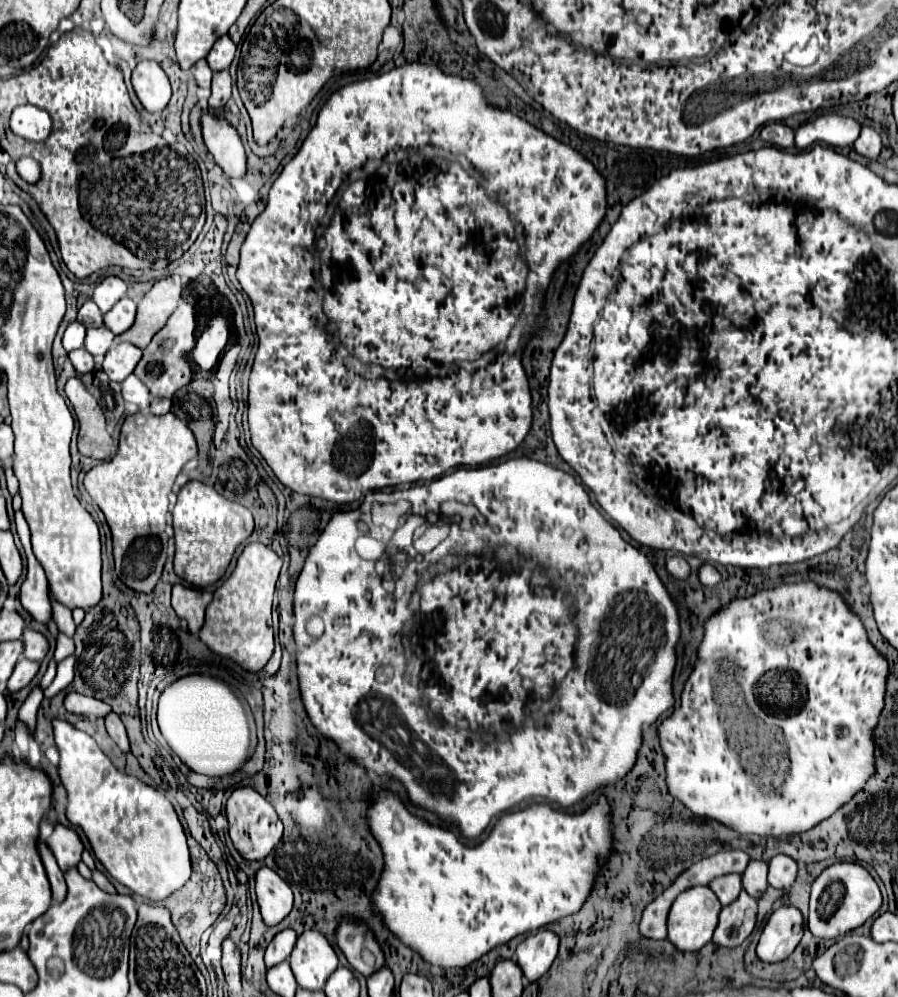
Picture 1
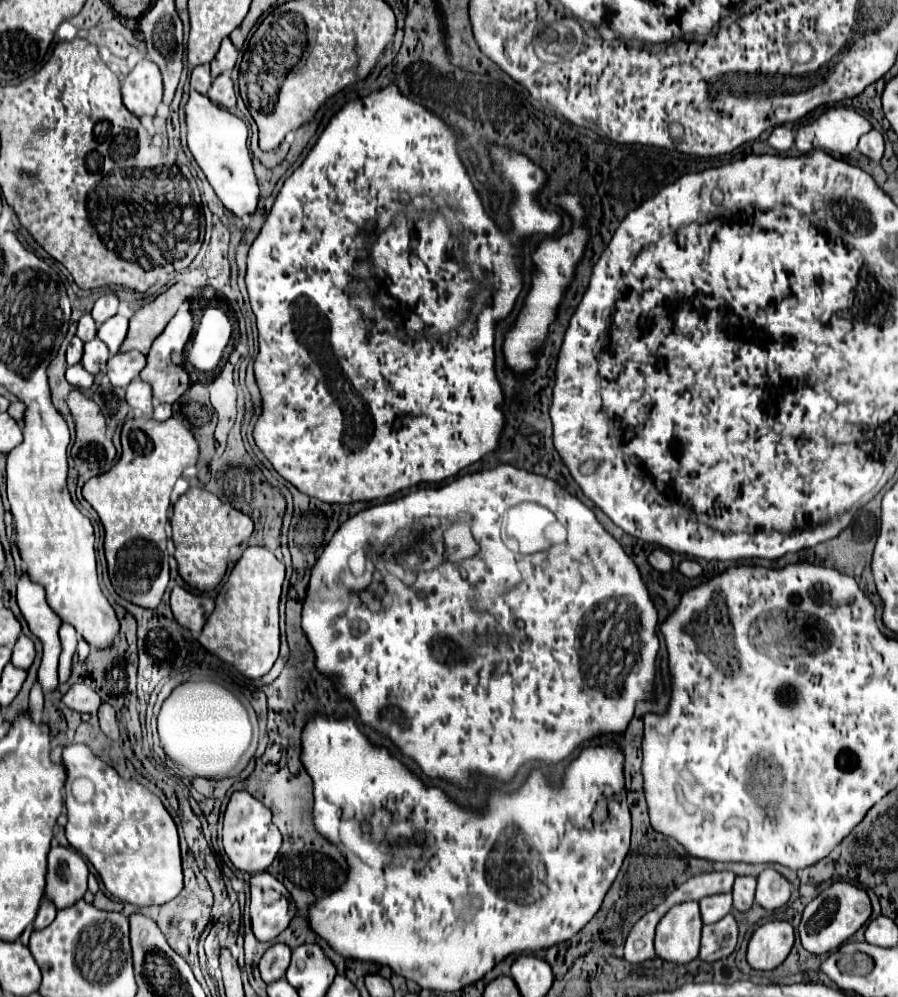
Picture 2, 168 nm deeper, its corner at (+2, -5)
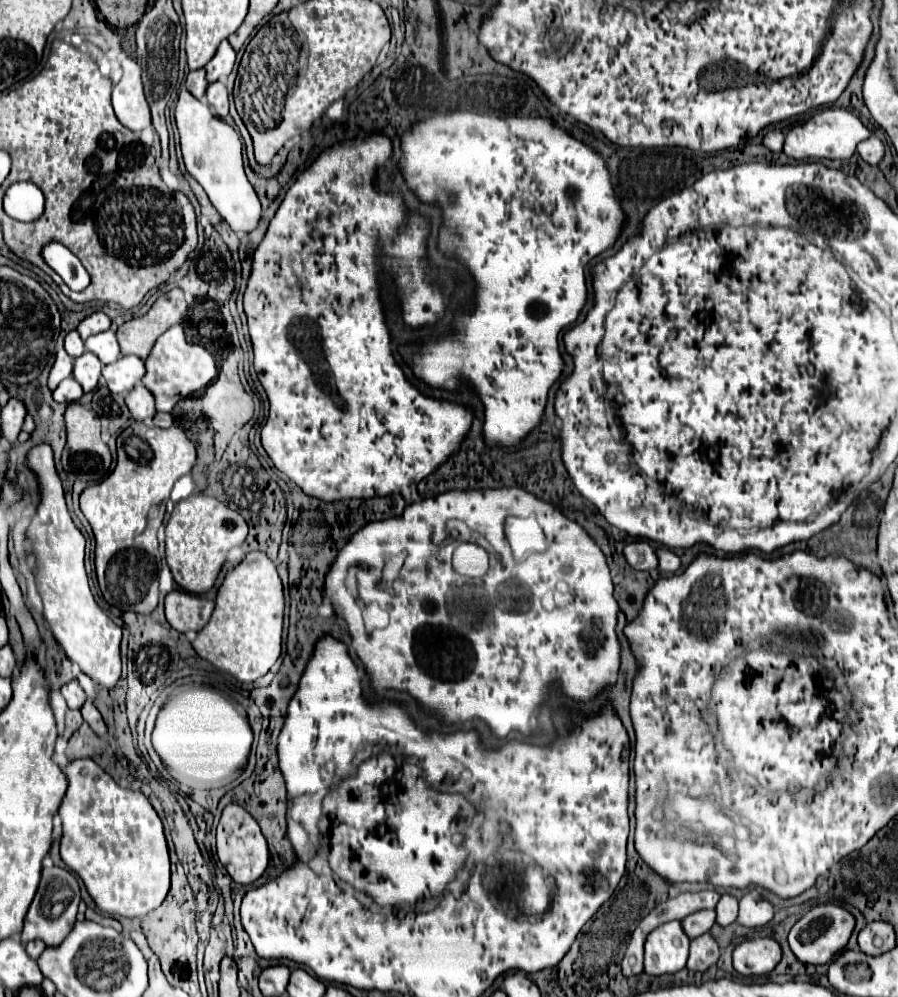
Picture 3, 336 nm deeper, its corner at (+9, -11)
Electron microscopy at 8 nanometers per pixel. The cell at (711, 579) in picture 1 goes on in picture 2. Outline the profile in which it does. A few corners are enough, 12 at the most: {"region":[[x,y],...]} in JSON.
{"region":[[683,560],[679,570],[687,578],[703,574],[699,562]]}

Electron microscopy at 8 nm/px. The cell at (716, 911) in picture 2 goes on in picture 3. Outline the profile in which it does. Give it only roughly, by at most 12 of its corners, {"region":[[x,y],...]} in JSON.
{"region":[[714,910],[686,916],[682,924],[690,940],[706,934],[716,922]]}

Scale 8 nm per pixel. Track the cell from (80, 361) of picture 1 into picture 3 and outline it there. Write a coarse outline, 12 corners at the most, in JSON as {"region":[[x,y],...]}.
{"region":[[66,378],[56,390],[54,400],[60,404],[76,402],[82,386]]}

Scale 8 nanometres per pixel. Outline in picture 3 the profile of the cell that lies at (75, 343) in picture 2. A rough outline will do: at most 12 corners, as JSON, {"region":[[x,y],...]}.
{"region":[[58,350],[48,376],[48,388],[72,374],[72,358],[66,350]]}

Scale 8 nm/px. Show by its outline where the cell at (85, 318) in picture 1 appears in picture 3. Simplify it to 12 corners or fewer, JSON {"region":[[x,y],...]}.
{"region":[[72,330],[64,340],[64,350],[70,358],[84,352],[84,342]]}

